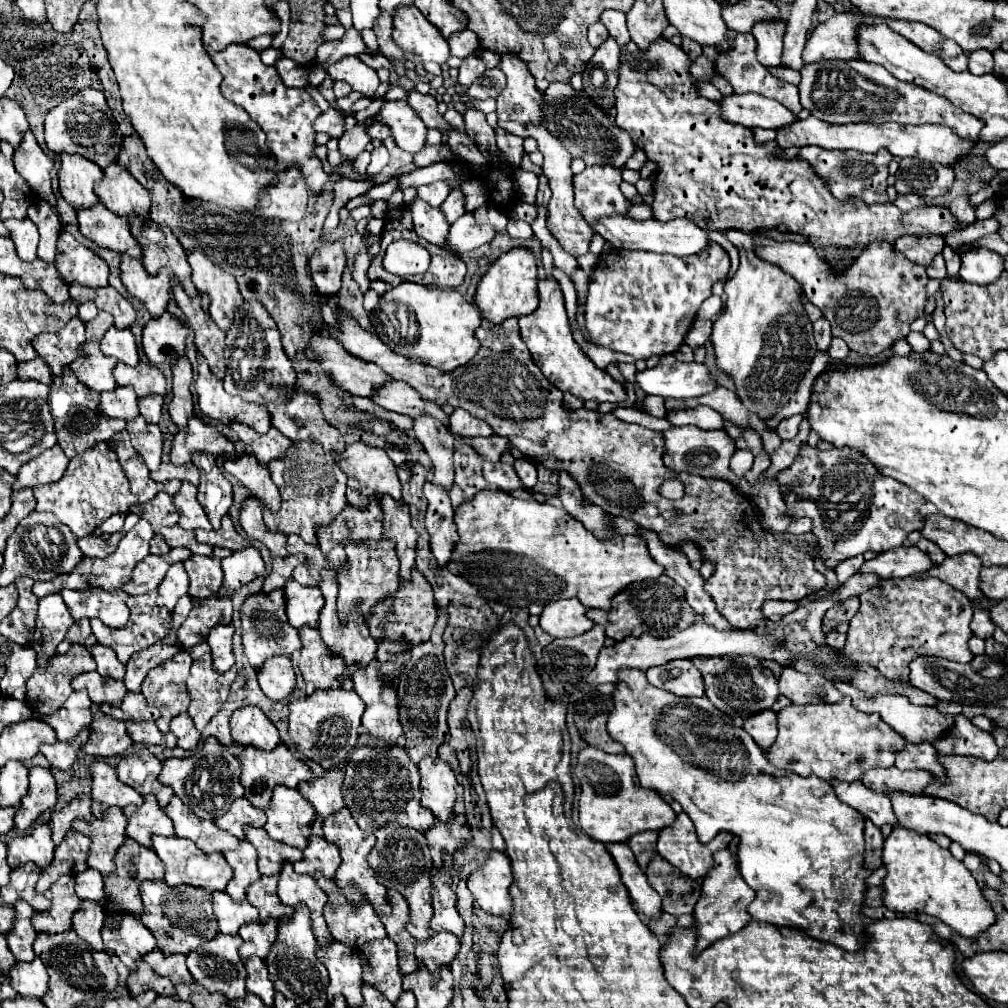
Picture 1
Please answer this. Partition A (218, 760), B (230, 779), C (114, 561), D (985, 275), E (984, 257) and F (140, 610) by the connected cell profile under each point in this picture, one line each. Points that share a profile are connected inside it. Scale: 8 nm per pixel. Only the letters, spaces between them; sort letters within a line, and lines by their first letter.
A B
C
D E
F

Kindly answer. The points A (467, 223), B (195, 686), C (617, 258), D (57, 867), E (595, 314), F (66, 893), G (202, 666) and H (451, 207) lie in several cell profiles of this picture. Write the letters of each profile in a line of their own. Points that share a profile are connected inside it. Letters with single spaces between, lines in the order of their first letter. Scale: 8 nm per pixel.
A
B G
C E
D
F
H

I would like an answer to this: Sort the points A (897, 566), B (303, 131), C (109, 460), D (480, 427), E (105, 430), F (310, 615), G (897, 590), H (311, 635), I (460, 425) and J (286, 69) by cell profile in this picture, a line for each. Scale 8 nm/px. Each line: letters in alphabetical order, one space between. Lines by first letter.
A
B
C
D I
E
F
G
H
J

